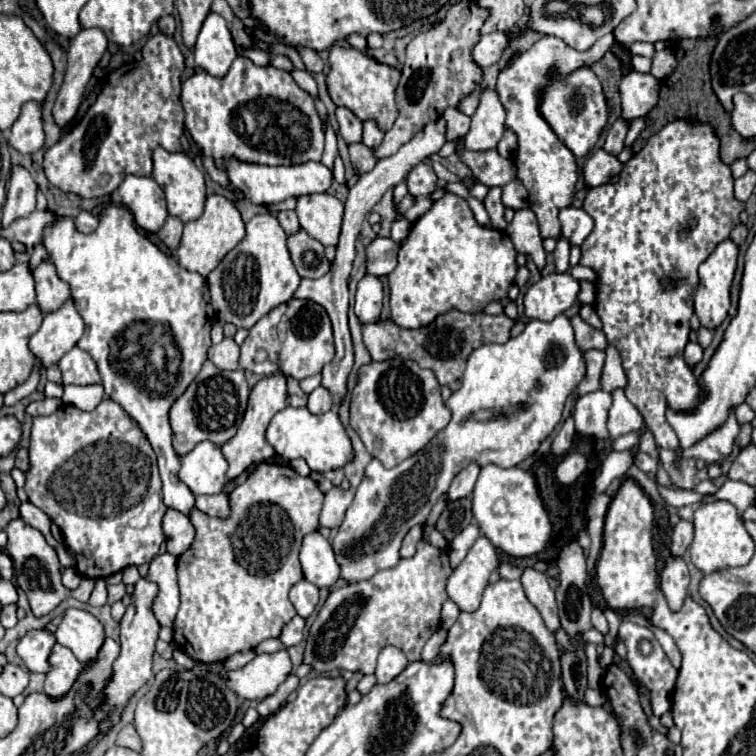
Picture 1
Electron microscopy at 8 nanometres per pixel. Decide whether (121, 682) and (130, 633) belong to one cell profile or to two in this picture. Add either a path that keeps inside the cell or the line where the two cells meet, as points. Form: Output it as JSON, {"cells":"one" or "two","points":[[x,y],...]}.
{"cells":"one","points":[[123,674]]}

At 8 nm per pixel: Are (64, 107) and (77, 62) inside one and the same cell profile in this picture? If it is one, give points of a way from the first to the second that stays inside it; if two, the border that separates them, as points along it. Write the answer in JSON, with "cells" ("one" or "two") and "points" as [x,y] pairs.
{"cells":"one","points":[[69,85]]}

